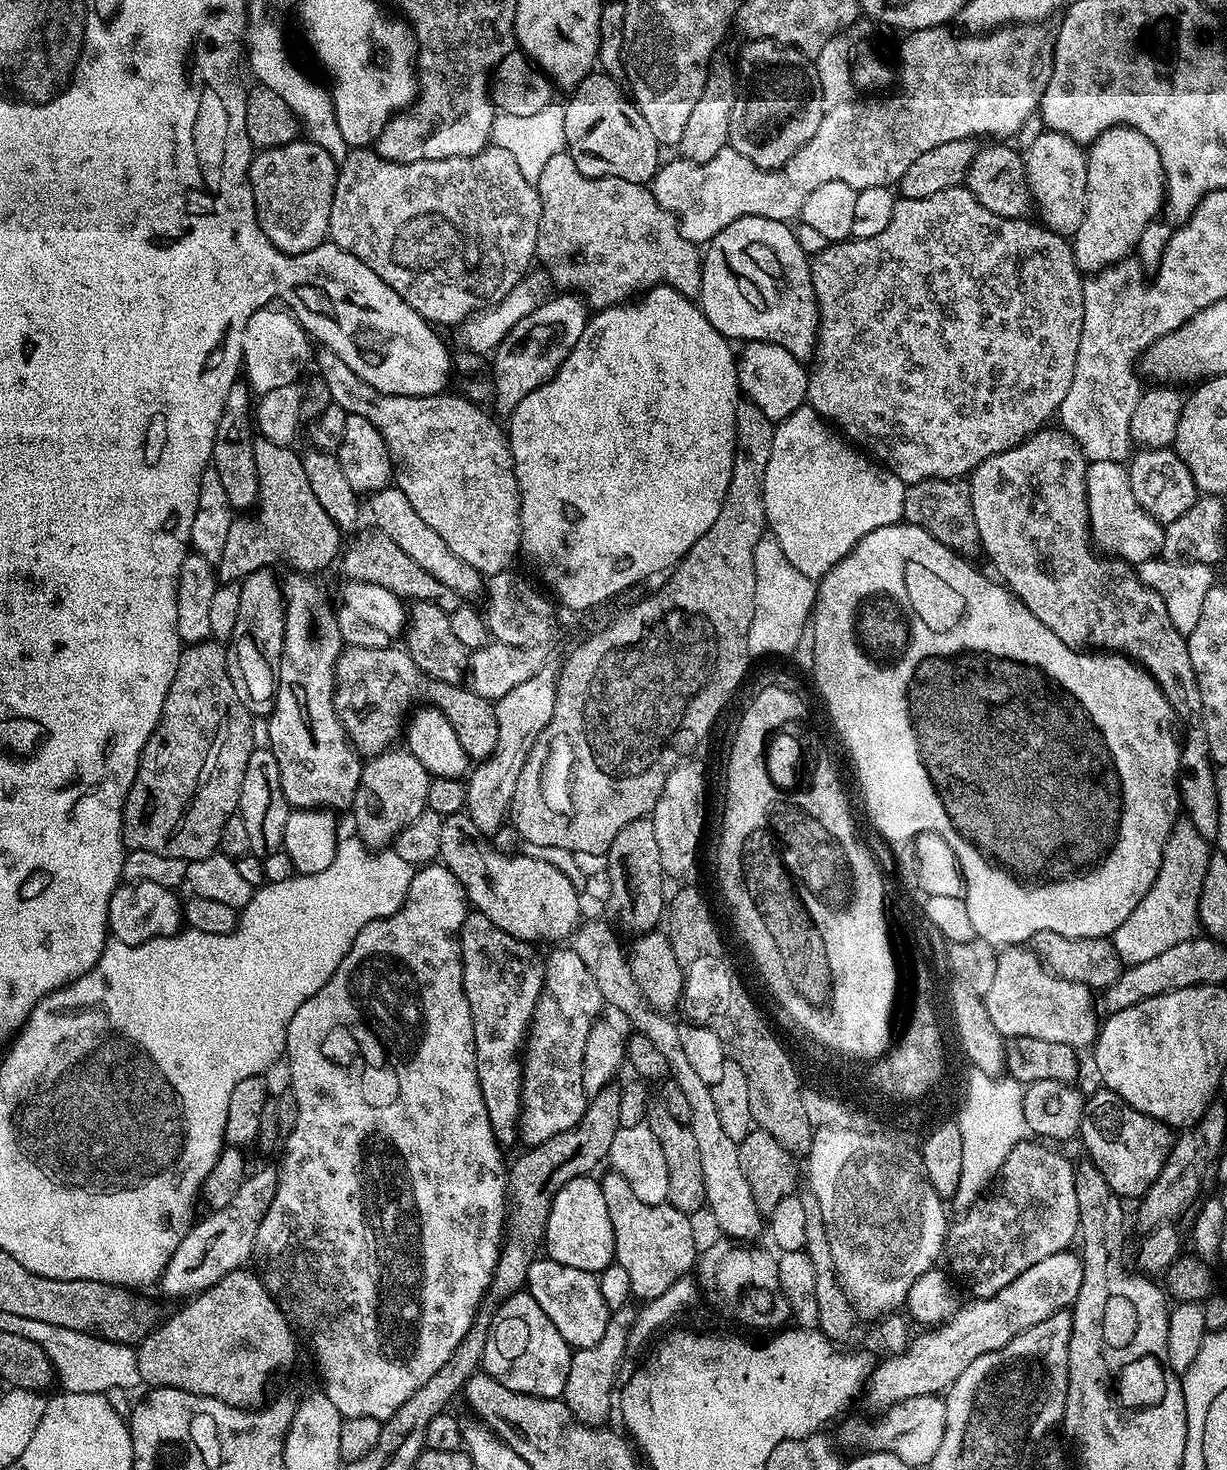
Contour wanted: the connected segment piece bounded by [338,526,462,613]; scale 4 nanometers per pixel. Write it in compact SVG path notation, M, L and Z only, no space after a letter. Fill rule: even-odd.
M374 526L367 527L364 529L361 527L355 533L357 536L353 538L352 545L349 548L347 545L339 557L338 565L340 564L340 568L345 572L348 580L365 580L374 582L378 586L386 586L386 590L390 590L405 601L430 602L438 605L446 613L461 607L462 597L450 586L446 586L441 580L434 578L434 574L426 574L426 570L422 570L422 566L418 566L418 562L414 562L414 558L409 558L387 534L382 534L382 530L378 530Z

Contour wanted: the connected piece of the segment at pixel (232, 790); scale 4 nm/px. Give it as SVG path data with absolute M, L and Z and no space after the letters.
M209 638L187 645L180 653L174 682L170 682L166 702L162 702L158 726L142 750L136 777L124 803L122 830L129 849L150 850L150 854L166 854L166 858L185 862L206 858L219 849L226 818L237 815L242 778L254 747L254 716L231 684L225 649L221 641Z

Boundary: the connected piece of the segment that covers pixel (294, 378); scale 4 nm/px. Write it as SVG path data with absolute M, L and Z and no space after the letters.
M276 306L260 308L254 314L250 314L246 330L242 334L242 372L246 377L246 383L256 394L297 383L301 379L299 376L303 374L304 367L310 364L313 352L308 333L291 312L279 312Z

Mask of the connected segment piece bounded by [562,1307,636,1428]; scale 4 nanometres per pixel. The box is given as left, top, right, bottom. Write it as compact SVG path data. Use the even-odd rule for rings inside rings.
M631 1307L617 1308L609 1315L606 1334L593 1348L577 1348L570 1362L570 1374L566 1374L563 1401L572 1411L576 1420L599 1428L607 1425L608 1415L614 1412L614 1389L617 1387L616 1375L624 1360L624 1351L628 1345L628 1334L636 1322L636 1312Z

